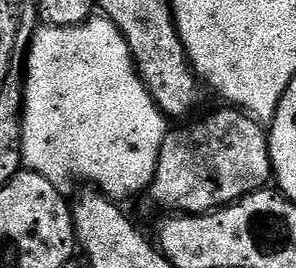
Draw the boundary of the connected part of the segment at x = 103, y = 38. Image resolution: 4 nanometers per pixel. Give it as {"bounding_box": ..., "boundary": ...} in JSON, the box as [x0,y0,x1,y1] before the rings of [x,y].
{"bounding_box":[22,16,168,200],"boundary":[[[91,16],[91,18],[80,23],[78,26],[47,26],[43,25],[42,30],[35,29],[30,42],[28,57],[24,64],[24,91],[25,98],[22,104],[22,161],[25,169],[35,170],[37,174],[43,174],[53,186],[67,188],[73,182],[90,182],[91,187],[97,188],[111,200],[123,200],[129,194],[138,194],[147,189],[154,180],[154,173],[158,167],[158,157],[162,141],[168,133],[168,119],[158,105],[152,100],[150,93],[146,91],[146,85],[138,70],[134,66],[134,57],[130,55],[130,46],[124,36],[105,16]]]}

